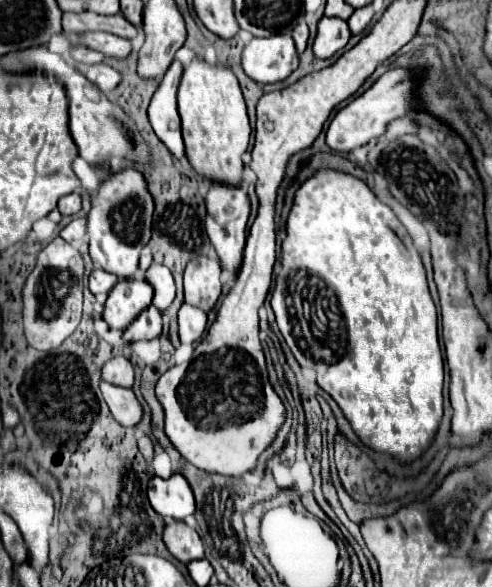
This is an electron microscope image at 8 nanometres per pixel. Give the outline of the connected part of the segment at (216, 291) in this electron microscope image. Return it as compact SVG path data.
M199 255L185 267L185 303L209 311L221 295L221 263L219 259Z

